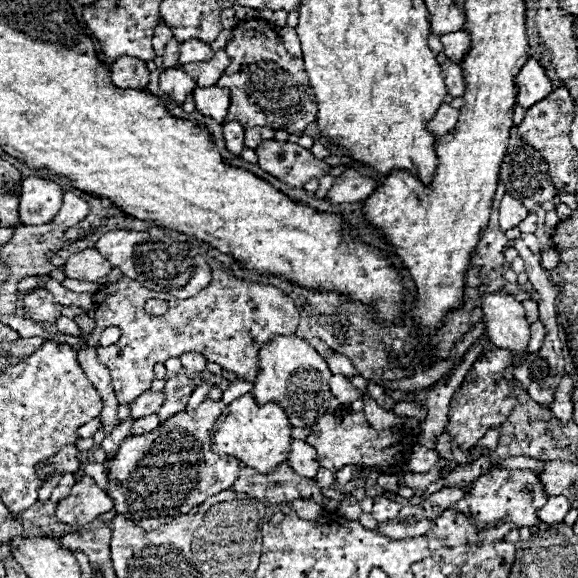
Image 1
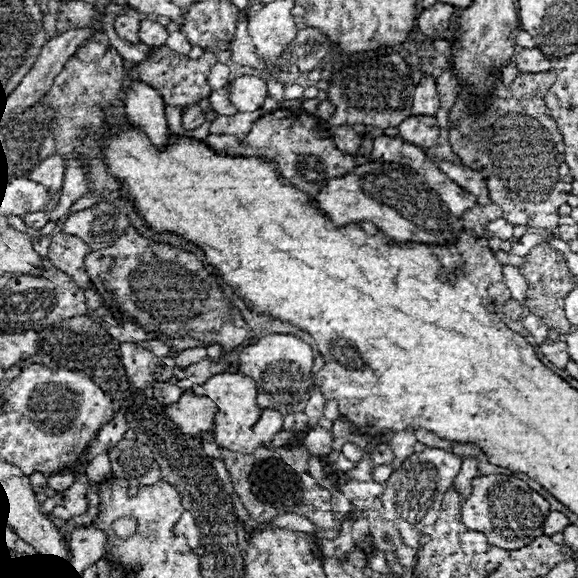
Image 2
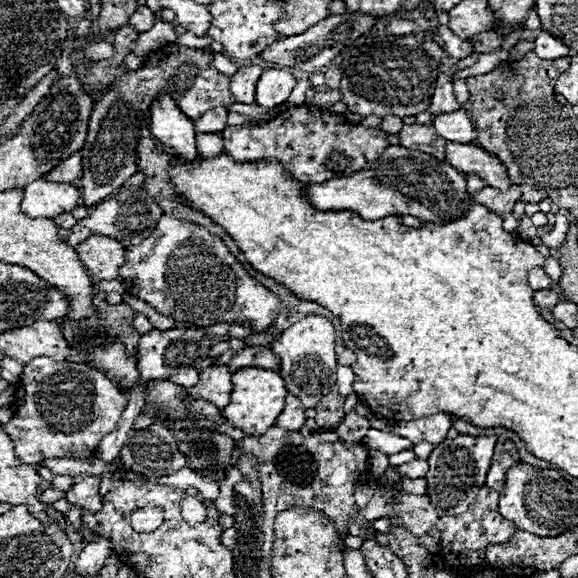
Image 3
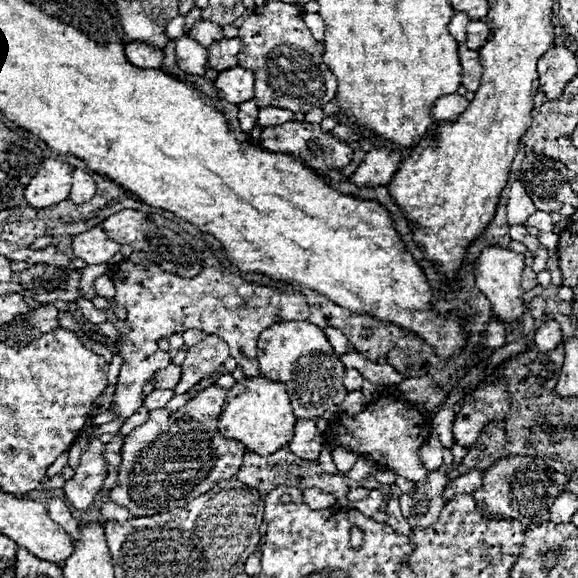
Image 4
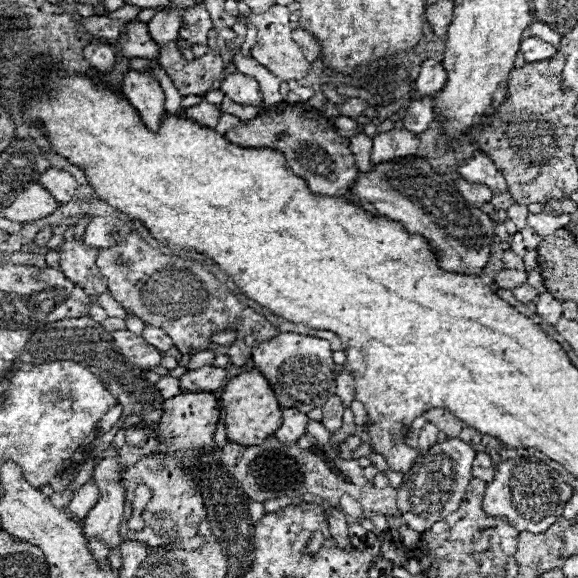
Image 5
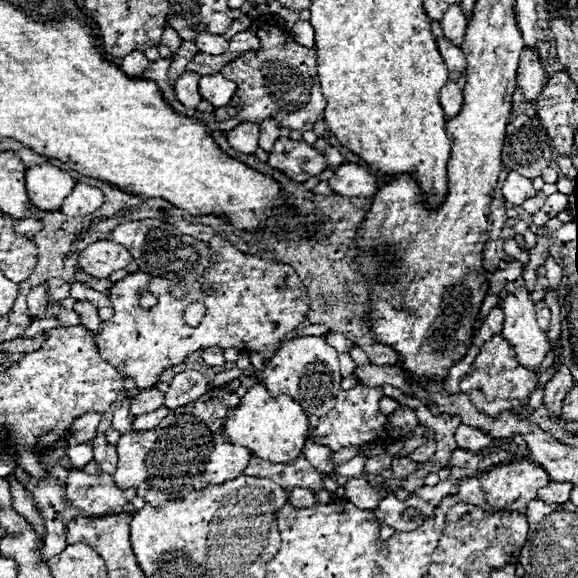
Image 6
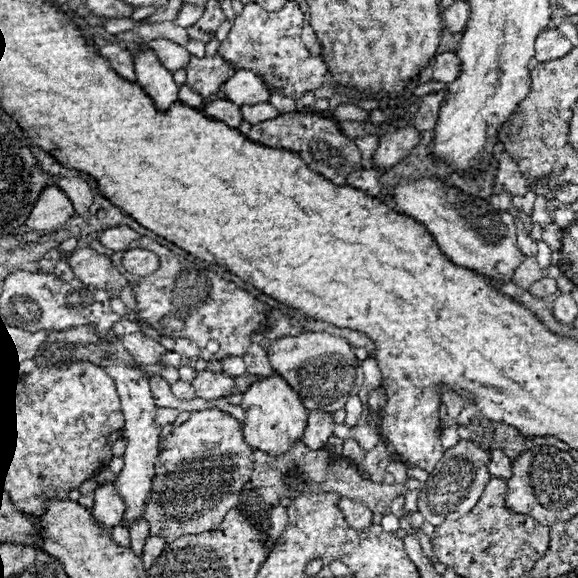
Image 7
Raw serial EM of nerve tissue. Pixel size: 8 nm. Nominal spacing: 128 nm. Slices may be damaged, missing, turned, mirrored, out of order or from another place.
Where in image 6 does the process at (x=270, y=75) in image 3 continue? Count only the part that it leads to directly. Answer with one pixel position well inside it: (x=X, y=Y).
(x=216, y=88)

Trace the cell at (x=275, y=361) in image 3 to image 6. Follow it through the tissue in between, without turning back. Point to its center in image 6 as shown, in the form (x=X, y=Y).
(x=150, y=400)

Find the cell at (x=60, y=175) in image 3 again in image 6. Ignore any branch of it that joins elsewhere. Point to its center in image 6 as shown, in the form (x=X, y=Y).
(x=85, y=201)

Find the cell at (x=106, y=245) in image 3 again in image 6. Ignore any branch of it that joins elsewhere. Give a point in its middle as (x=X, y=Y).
(x=102, y=259)

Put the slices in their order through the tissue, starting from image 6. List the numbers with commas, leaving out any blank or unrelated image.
6, 1, 4, 7, 5, 2, 3

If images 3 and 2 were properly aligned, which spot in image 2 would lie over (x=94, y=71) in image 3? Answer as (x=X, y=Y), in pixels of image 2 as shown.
(x=73, y=71)

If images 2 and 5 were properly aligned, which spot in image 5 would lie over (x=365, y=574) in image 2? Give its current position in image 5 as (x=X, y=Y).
(x=376, y=554)

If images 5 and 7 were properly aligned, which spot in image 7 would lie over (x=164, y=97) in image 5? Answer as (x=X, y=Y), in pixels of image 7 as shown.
(x=178, y=98)

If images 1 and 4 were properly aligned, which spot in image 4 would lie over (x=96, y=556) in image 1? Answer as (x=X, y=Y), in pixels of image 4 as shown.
(x=97, y=538)

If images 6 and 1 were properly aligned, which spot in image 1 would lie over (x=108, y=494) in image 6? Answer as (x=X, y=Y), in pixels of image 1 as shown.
(x=94, y=505)

